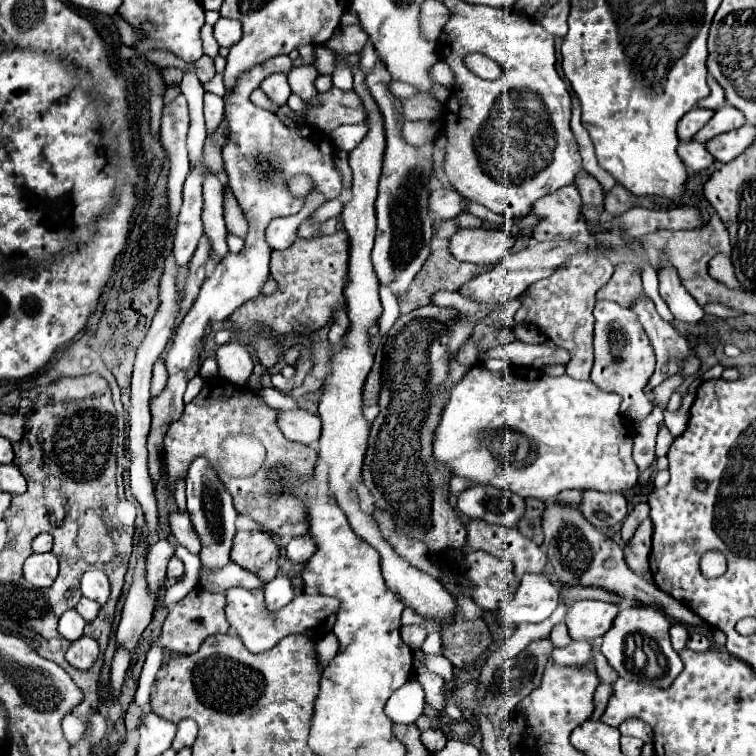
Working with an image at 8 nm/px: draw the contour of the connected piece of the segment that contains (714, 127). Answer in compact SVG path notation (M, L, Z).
M726 104L724 108L716 110L716 114L710 118L710 122L696 134L696 140L698 140L698 142L706 142L706 140L710 140L712 136L718 136L718 134L722 134L722 132L736 130L736 128L740 128L740 126L744 126L744 124L746 124L744 114L742 114L738 108Z

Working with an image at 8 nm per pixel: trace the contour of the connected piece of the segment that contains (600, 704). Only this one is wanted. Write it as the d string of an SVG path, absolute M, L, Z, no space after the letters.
M600 684L594 692L594 712L592 712L592 720L598 720L606 708L606 702L608 702L608 696L610 696L610 690L612 686L610 684Z

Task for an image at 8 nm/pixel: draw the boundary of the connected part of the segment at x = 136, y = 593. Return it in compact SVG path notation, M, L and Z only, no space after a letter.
M140 558L136 568L134 568L134 582L130 586L128 598L122 608L122 618L116 628L116 648L124 648L132 652L140 640L140 634L152 620L152 610L156 606L154 598L146 590L146 580L144 580L144 560Z

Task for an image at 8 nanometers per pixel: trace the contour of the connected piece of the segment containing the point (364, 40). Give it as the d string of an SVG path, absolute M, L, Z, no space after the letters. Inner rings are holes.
M358 24L340 26L340 30L334 32L334 36L326 42L326 46L330 46L340 54L358 54L366 44L368 44L368 34Z

